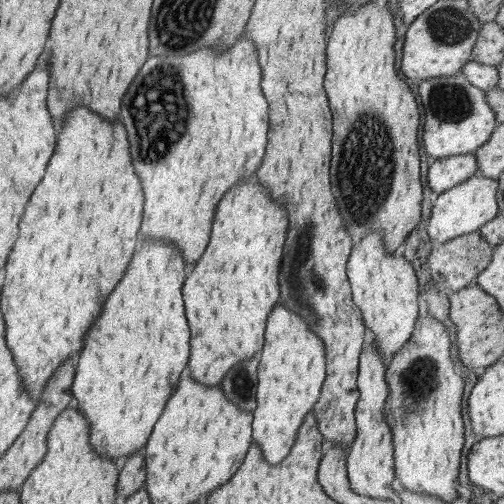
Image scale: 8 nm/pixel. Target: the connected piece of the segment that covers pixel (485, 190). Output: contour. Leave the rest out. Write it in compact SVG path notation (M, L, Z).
M474 174L464 182L450 190L435 195L432 203L432 214L428 219L427 233L435 245L448 242L460 235L466 235L479 230L494 217L498 216L496 193L498 181Z

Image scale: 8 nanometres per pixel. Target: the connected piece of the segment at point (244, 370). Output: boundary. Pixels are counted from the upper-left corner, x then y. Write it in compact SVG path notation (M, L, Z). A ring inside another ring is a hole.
M258 356L244 360L238 366L230 368L228 374L222 380L224 397L232 404L236 404L240 410L248 410L248 412L256 410L254 388L258 384L258 380L256 380L258 362L260 362Z

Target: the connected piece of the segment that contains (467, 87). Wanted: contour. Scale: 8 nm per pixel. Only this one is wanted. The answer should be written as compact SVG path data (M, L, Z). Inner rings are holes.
M463 74L439 76L418 82L418 96L424 106L424 150L430 160L474 154L492 136L498 125L485 91L472 86Z

